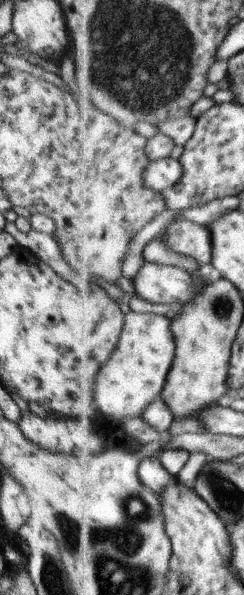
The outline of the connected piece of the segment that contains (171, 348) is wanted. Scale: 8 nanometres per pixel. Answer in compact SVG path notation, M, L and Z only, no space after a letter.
M127 310L127 320L118 348L99 372L95 399L99 403L100 413L104 421L117 421L130 416L143 416L147 406L160 398L167 386L168 375L177 355L176 336L171 329L173 320L165 315L155 313L138 313Z

